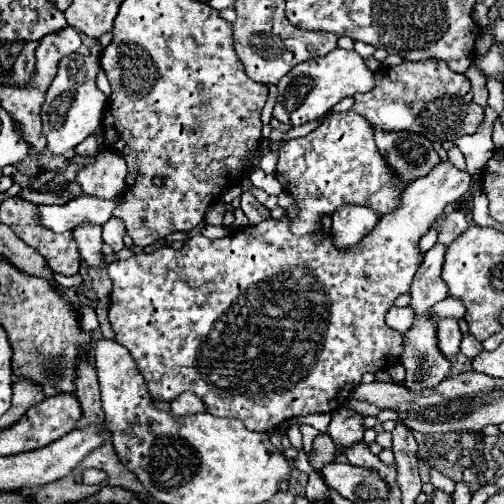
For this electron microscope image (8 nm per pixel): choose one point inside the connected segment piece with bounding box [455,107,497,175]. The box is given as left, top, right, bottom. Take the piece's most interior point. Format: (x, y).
(477, 148)

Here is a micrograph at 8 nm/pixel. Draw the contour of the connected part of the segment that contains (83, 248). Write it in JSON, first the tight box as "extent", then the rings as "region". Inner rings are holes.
{"extent":[73,223,103,267],"region":[[[91,223],[75,225],[73,227],[73,239],[75,239],[75,243],[79,247],[79,253],[85,259],[85,263],[89,267],[97,267],[103,259],[103,253],[101,253],[101,245],[103,245],[101,227],[91,225]]]}

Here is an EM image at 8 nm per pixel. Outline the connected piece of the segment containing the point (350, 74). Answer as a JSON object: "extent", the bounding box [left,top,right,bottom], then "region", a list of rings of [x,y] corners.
{"extent":[273,49,373,127],"region":[[[333,49],[331,53],[327,53],[323,57],[315,57],[315,59],[303,61],[301,65],[295,65],[279,81],[277,89],[279,89],[279,95],[277,95],[277,103],[273,107],[273,117],[279,123],[297,127],[297,125],[303,125],[307,121],[327,115],[331,111],[331,107],[335,103],[339,103],[341,99],[373,89],[373,73],[367,69],[365,61],[355,51]]]}

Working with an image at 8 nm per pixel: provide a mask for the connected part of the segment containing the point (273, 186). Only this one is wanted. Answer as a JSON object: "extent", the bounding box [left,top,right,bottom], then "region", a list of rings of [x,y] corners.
{"extent":[249,169,283,195],"region":[[[261,169],[251,171],[249,179],[251,179],[251,183],[253,183],[255,187],[263,189],[267,195],[279,195],[279,193],[283,191],[283,187],[281,187],[281,183],[275,179],[275,175],[267,175],[267,173],[263,173]]]}

